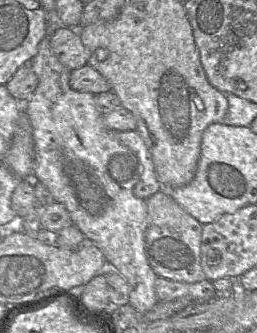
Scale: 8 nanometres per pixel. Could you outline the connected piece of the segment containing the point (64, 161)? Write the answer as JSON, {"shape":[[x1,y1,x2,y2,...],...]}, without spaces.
{"shape":[[49,16,48,23,48,34,40,41,37,54,28,63,38,78,38,85,32,96,22,104,22,109,28,116,32,126,32,134,34,141,34,170,32,179,36,183,42,184,50,192,54,199,54,202,62,204,65,207,65,209,70,215,72,224,83,233,86,239,90,240,101,249,102,253,106,258,108,266,110,266,112,270,119,272,127,281,130,292,129,304,133,306,138,313,145,314,149,310,151,310,158,302,155,290,155,282,158,276,155,274,152,267,150,266,145,252,145,231,148,224,146,199,136,197,133,192,135,185,140,179,143,167,136,154,130,148,121,144,115,138,115,134,113,132,119,131,112,131,104,125,102,115,98,112,95,106,95,95,92,93,79,92,70,87,69,76,71,70,69,70,59,62,51,48,50,36,53,28,50,26]]}

